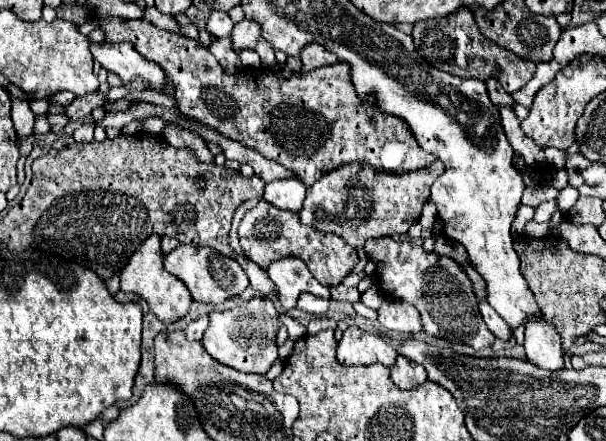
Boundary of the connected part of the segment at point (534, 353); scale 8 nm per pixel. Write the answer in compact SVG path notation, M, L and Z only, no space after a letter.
M543 315L535 317L535 321L527 321L523 345L527 359L535 365L549 371L563 369L563 349L559 331Z

